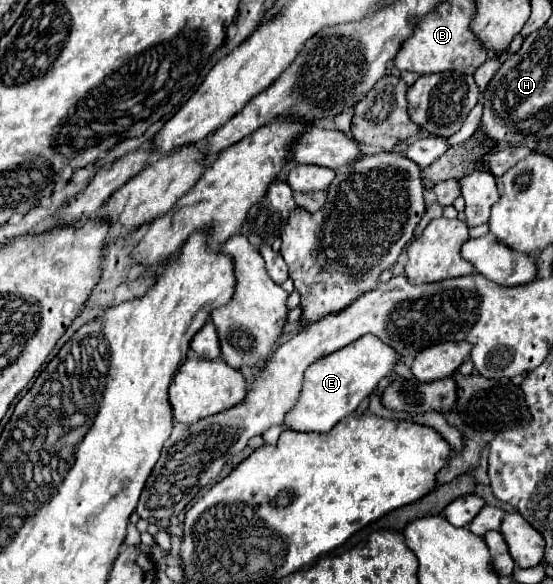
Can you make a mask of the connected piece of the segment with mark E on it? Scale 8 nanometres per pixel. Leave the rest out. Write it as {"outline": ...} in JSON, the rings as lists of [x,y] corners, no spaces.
{"outline":[[[364,335],[358,341],[350,343],[348,347],[342,347],[340,351],[324,359],[318,359],[304,373],[300,395],[294,407],[284,417],[282,425],[286,429],[304,433],[330,431],[340,419],[352,415],[360,405],[360,401],[366,399],[376,389],[376,385],[392,373],[396,361],[400,361],[400,355],[374,335]]]}

